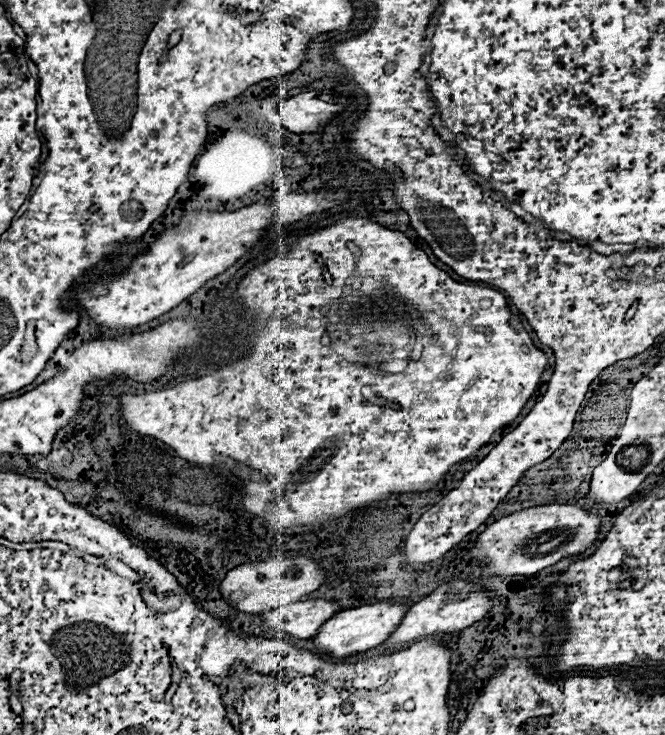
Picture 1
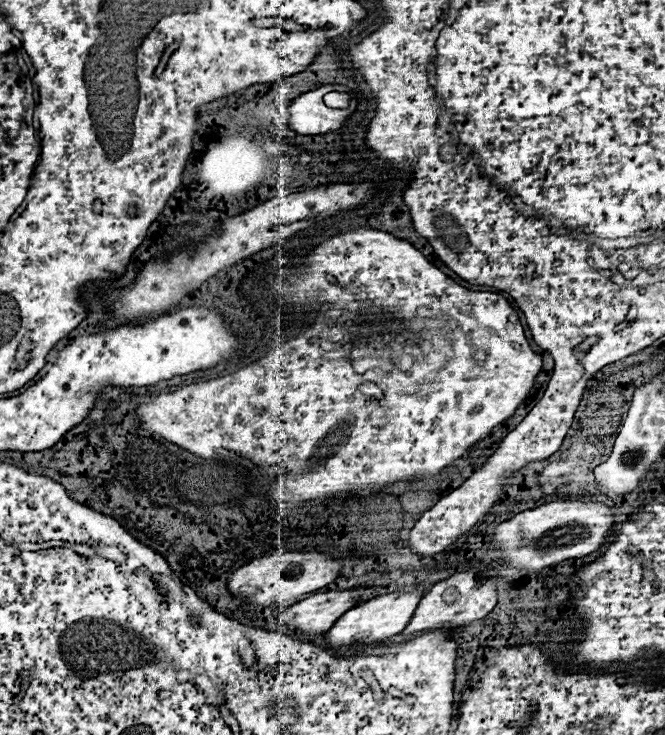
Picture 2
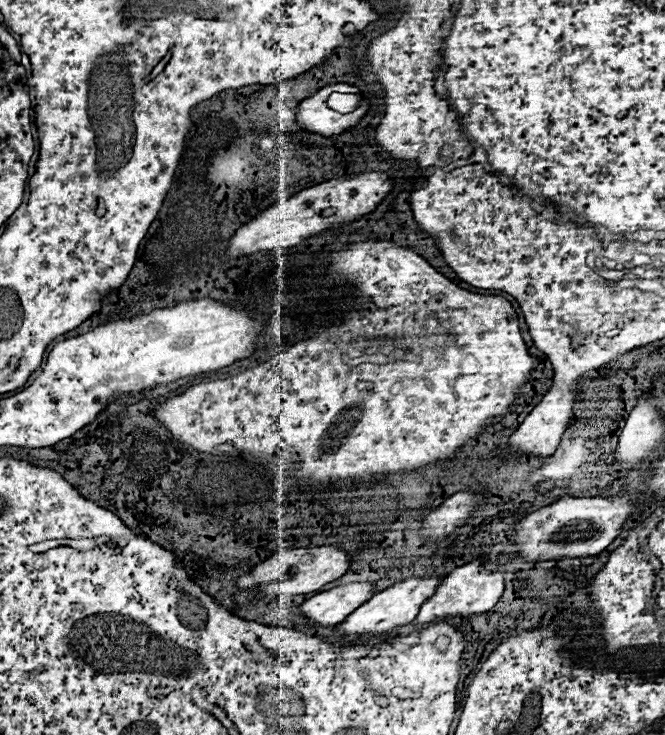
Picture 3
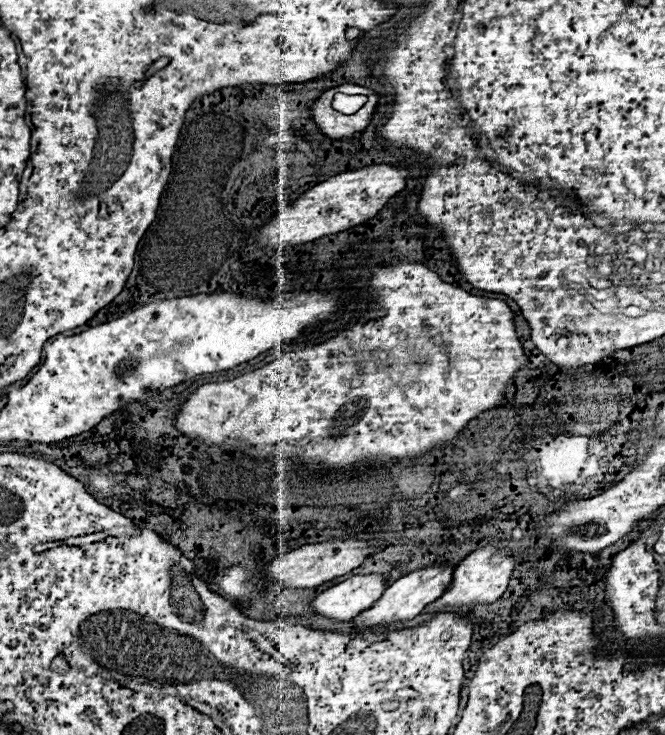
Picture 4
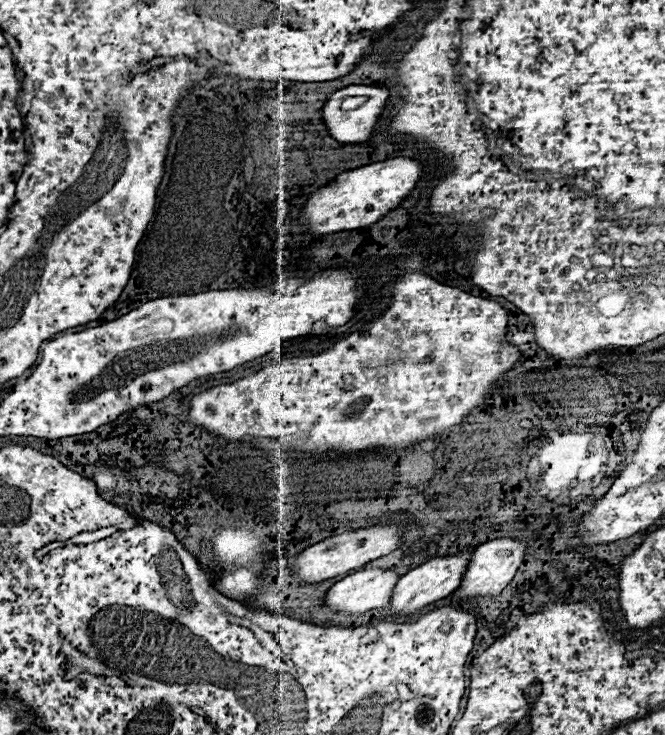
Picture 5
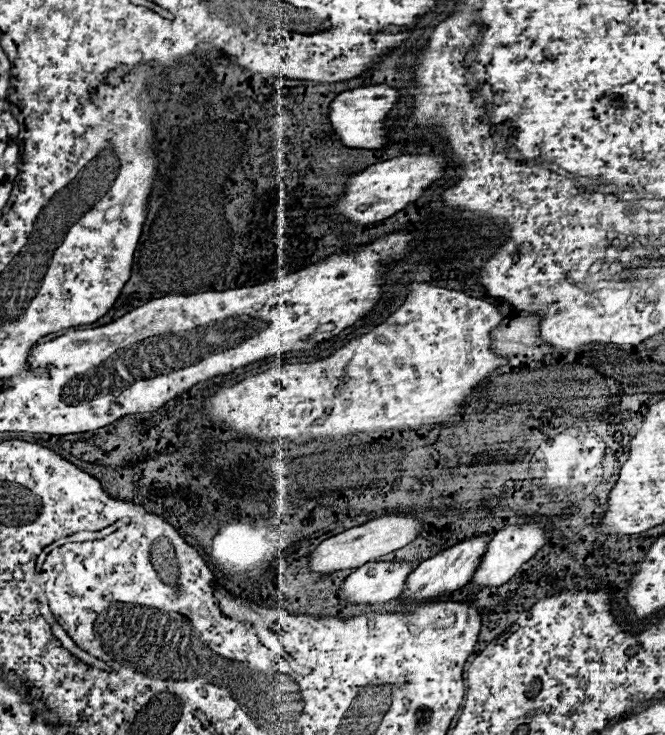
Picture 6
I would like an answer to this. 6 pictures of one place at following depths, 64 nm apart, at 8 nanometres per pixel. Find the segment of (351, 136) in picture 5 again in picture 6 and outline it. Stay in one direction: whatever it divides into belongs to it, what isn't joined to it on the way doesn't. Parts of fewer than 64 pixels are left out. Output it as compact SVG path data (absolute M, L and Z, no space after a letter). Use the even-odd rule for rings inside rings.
M386 84L344 90L330 102L328 118L330 118L330 124L332 124L336 136L340 138L342 144L346 144L350 148L378 150L378 148L384 148L388 144L384 120L386 120L386 114L390 112L390 108L396 100L398 100L398 90L394 90Z

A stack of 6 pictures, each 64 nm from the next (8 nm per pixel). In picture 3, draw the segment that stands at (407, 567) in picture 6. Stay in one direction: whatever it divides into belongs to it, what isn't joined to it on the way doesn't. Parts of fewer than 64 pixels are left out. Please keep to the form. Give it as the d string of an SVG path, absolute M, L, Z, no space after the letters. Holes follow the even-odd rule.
M358 582L348 586L338 586L326 592L318 592L298 606L298 614L312 624L330 628L340 624L354 608L372 598L372 584Z

